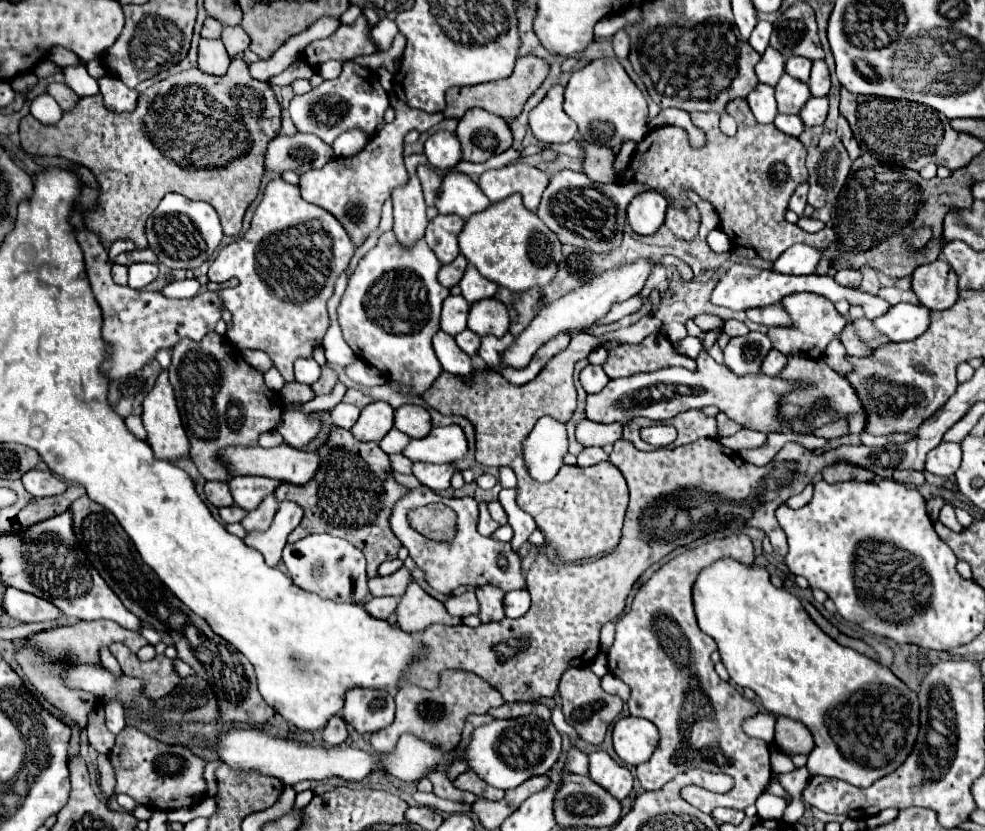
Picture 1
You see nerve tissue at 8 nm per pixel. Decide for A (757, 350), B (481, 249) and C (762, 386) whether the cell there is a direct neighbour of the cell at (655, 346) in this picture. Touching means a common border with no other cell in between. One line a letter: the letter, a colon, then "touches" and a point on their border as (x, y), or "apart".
A: apart
B: apart
C: touches (660, 369)

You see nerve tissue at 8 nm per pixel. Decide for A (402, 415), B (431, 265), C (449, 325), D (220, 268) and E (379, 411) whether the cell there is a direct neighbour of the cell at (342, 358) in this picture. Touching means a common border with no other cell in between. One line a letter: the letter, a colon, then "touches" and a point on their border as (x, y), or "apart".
A: apart
B: touches (339, 324)
C: apart
D: touches (327, 302)
E: apart

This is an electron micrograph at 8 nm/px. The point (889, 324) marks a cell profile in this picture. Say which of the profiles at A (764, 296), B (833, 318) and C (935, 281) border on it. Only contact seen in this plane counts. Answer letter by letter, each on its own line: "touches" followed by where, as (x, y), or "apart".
A: touches (883, 314)
B: apart
C: touches (926, 306)

